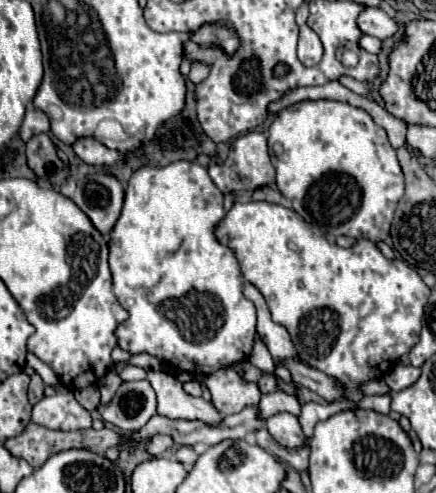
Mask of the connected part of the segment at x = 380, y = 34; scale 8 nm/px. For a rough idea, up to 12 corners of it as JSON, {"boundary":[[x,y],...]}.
{"boundary":[[365,8],[357,18],[363,34],[389,38],[399,30],[381,8]]}

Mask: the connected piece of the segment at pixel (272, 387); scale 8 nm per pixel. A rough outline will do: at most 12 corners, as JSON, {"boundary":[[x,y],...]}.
{"boundary":[[261,372],[257,386],[261,394],[277,390],[277,376]]}

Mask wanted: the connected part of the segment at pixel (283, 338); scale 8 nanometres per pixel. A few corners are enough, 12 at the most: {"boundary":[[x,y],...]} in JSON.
{"boundary":[[249,282],[257,308],[257,332],[277,360],[297,360],[285,326],[271,320],[265,298]]}

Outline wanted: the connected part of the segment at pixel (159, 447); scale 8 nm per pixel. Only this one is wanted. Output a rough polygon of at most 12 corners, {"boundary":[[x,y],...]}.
{"boundary":[[153,436],[147,444],[151,456],[161,456],[173,448],[169,436]]}

